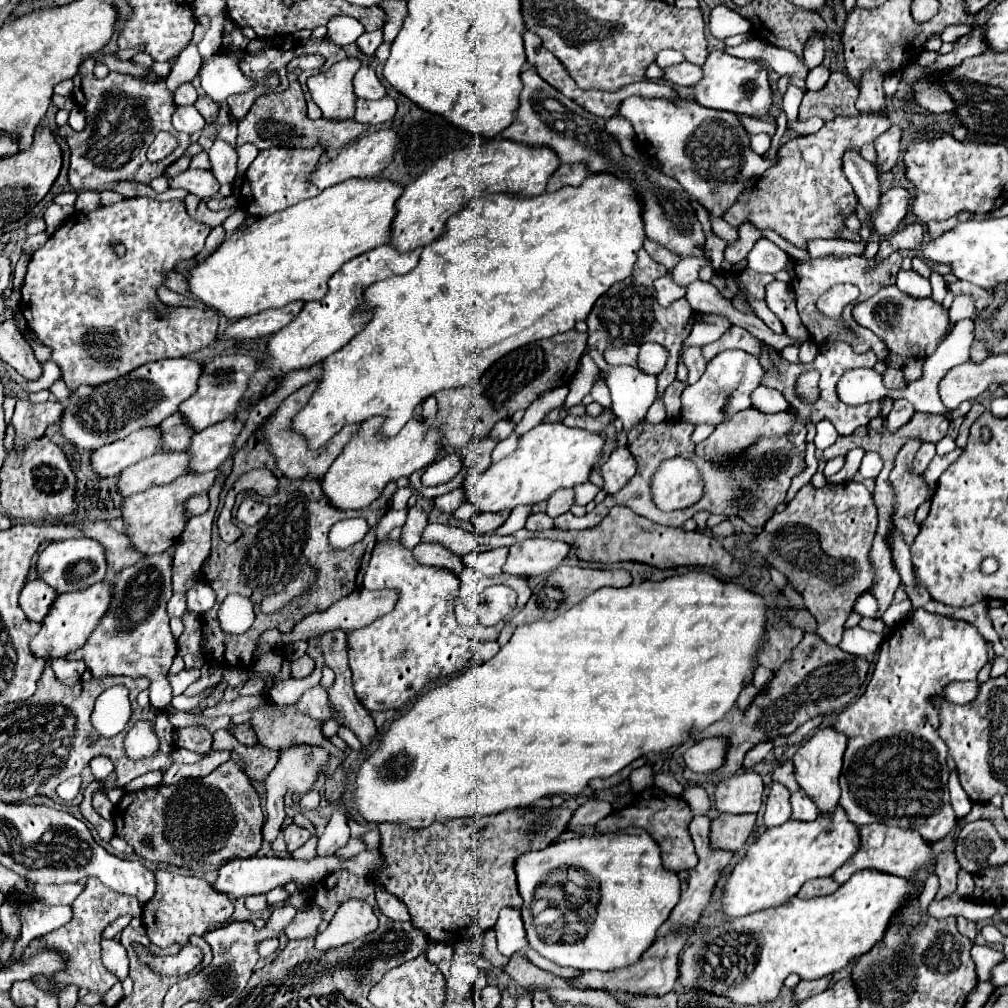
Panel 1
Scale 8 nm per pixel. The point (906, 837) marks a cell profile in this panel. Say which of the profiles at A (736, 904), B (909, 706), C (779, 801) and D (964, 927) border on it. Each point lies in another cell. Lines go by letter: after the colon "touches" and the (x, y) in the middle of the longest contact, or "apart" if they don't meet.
A: touches (851, 854)
B: touches (898, 827)
C: apart
D: apart

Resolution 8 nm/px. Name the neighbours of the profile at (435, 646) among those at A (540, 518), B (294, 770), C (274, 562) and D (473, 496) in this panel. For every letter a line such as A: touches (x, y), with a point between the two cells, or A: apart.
A: apart
B: apart
C: touches (372, 549)
D: apart

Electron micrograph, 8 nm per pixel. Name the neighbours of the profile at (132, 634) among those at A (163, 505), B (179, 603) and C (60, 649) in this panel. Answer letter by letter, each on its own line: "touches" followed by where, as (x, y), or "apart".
A: touches (155, 554)
B: touches (167, 604)
C: touches (101, 618)

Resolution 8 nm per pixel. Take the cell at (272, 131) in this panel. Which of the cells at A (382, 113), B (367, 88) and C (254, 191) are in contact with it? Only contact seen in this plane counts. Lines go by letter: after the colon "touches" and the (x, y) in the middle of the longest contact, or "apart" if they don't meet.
A: touches (361, 122)
B: apart
C: touches (290, 147)

